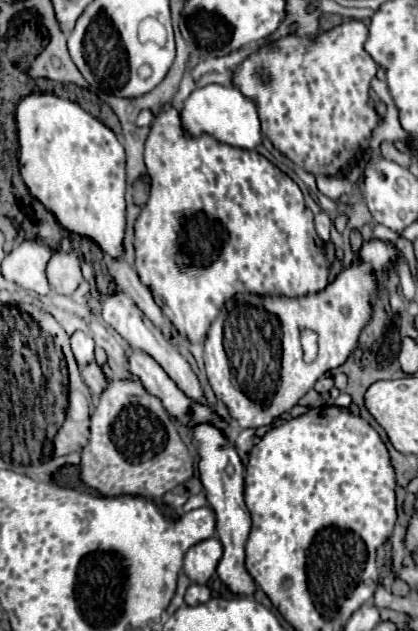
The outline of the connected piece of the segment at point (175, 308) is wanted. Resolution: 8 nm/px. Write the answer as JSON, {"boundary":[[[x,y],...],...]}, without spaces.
{"boundary":[[[165,109],[159,111],[151,123],[151,133],[147,137],[145,143],[145,165],[149,169],[149,177],[151,177],[151,195],[147,199],[147,203],[143,205],[137,221],[135,221],[135,269],[137,275],[141,279],[143,285],[147,285],[153,293],[155,303],[163,309],[163,313],[169,317],[173,329],[185,337],[191,343],[203,343],[209,331],[209,325],[213,323],[213,319],[217,317],[217,313],[223,309],[225,301],[231,299],[235,293],[253,293],[253,295],[285,295],[285,297],[301,297],[307,293],[317,293],[321,289],[325,289],[327,275],[329,275],[329,263],[321,251],[321,247],[317,245],[317,233],[313,227],[313,213],[311,209],[305,205],[303,195],[299,191],[299,187],[295,185],[295,181],[291,177],[287,177],[281,169],[277,169],[271,161],[267,161],[263,155],[259,155],[257,151],[247,151],[247,149],[237,149],[231,145],[221,145],[217,139],[209,137],[209,135],[201,135],[201,137],[185,137],[183,129],[181,129],[181,121],[179,121],[179,111],[177,109]]]}

